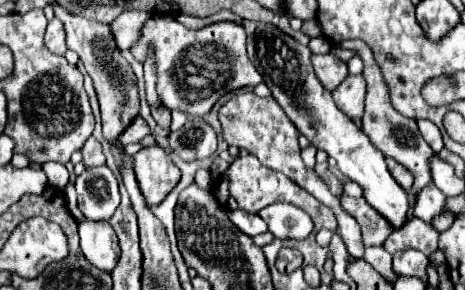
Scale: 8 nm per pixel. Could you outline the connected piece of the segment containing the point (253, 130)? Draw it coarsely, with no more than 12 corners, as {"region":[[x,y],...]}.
{"region":[[242,93],[220,109],[228,145],[288,175],[334,209],[354,259],[360,225],[301,165],[298,129],[274,101]]}

